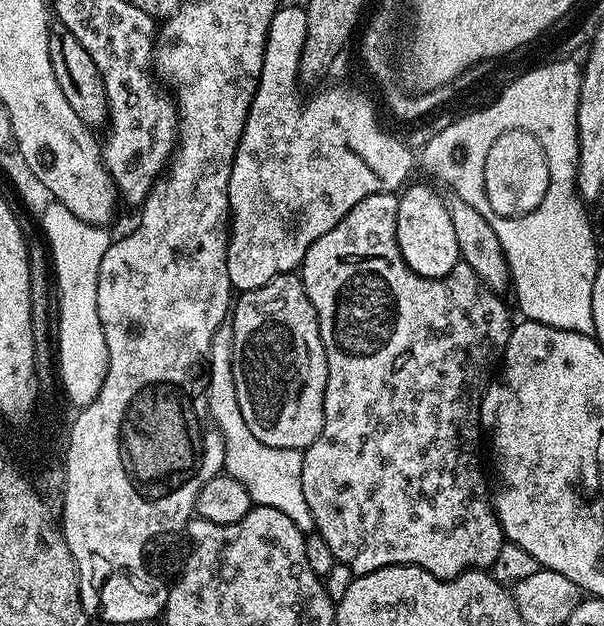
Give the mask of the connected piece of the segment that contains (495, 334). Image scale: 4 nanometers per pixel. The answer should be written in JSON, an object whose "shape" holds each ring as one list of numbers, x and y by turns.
{"shape":[[380,192,379,194,371,194,367,198,363,198,355,205,346,216,338,222,331,230,327,230,327,234,323,234,323,238,319,238,307,250,307,254,301,259,299,275,307,298,311,302,311,306,315,306,315,314,319,322,319,334,323,338,323,350,327,354,327,386,325,387,325,401,323,402,323,430,319,434,319,438,315,438,315,442,310,448,304,449,305,457,303,458,303,498,307,498,307,506,311,506,311,514,313,515,313,526,316,535,323,538,323,542,327,542,327,546,331,546,331,554,334,561,343,566,347,566,353,572,354,577,366,576,368,572,374,572,380,568,386,568,392,564,414,564,423,570,427,570,431,574,435,574,440,580,449,580,453,576,457,576,461,572,470,570,489,570,492,569,495,558,499,554,499,550,505,545,506,538,501,533,501,527,497,521,497,513,493,510,491,503,491,488,485,485,485,472,481,469,481,456,477,453,477,443,483,440,483,429,481,427,481,398,485,395,487,385,491,380,491,373,494,371,495,365,500,361,511,331,511,319,509,320,509,312,505,309,505,304,501,301,502,297,498,293,493,292,480,280,475,274,475,270,471,270,471,266,467,266,464,262,459,262,452,268,443,278,432,280,426,276,415,274,407,266,407,262,403,258,403,254,399,250,399,242,397,241,397,202,399,196,397,192]]}

